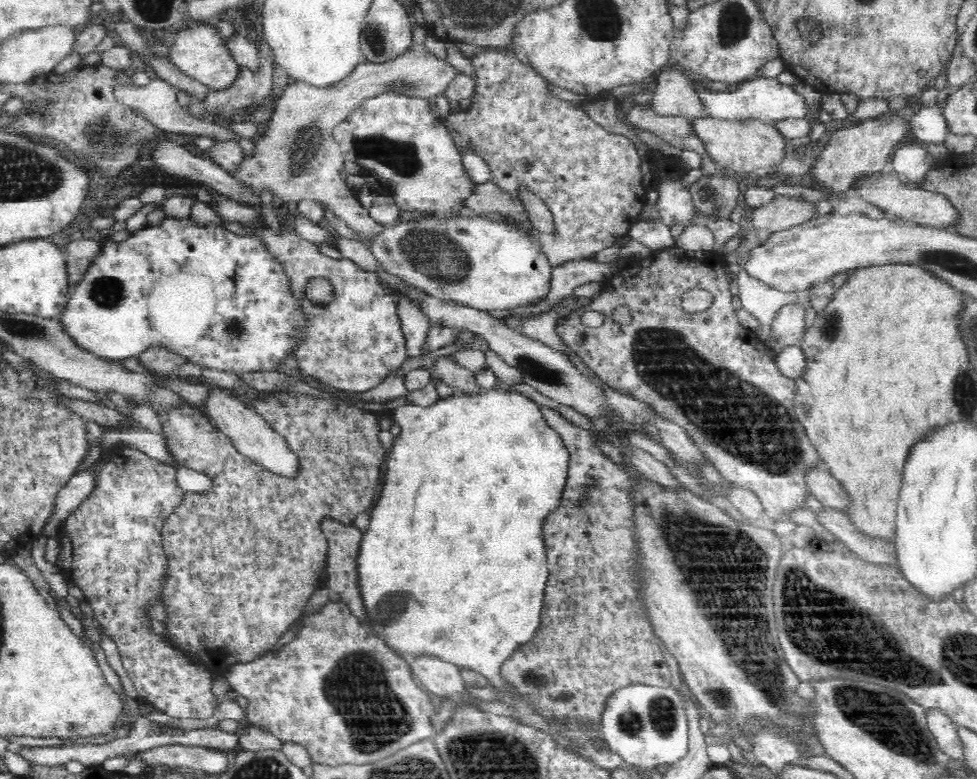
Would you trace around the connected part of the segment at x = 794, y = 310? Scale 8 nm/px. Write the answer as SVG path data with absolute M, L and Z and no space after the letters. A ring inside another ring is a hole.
M790 304L778 310L770 324L769 339L780 344L783 348L788 346L799 347L805 334L805 312L798 304Z

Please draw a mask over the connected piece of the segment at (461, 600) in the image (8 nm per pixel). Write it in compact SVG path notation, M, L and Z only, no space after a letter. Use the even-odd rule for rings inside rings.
M487 390L486 394L482 396L476 396L476 398L468 398L467 396L454 396L454 398L448 398L448 400L439 400L437 404L424 408L420 405L412 404L412 402L400 402L394 407L395 422L400 425L402 430L401 434L397 436L394 449L389 452L388 459L386 460L386 473L384 474L384 485L382 486L382 492L380 492L377 501L370 508L370 523L366 531L363 532L361 541L359 542L358 552L355 556L355 572L358 573L359 598L361 598L363 606L363 614L365 617L360 620L362 626L367 627L367 632L370 636L373 636L376 640L379 640L389 652L393 652L398 658L402 658L404 661L418 660L418 658L435 658L435 660L441 660L447 662L447 664L453 664L457 666L461 671L470 670L471 672L481 674L485 676L492 687L497 688L505 694L510 694L512 688L507 682L500 676L500 669L502 664L509 660L510 656L525 645L526 642L530 642L541 624L542 610L544 610L544 595L546 592L547 579L549 576L549 570L547 569L547 556L545 555L545 548L542 540L541 524L543 518L549 513L550 509L555 507L558 502L559 494L561 493L563 484L567 477L567 450L562 445L560 437L554 433L548 423L542 417L540 411L540 405L536 404L532 398L524 396L521 393L518 394L502 394L497 390Z

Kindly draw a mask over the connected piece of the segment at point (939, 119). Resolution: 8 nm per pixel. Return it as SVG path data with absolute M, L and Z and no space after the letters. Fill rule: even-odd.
M937 105L922 108L912 116L912 127L916 138L936 146L942 146L950 136L950 127L944 116L944 111Z

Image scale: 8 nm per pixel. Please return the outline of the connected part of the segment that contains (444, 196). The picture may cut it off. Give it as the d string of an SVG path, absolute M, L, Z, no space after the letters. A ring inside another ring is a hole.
M390 91L362 99L359 103L360 104L350 112L350 115L331 130L331 137L334 139L335 144L338 145L338 148L342 151L345 160L356 162L356 164L359 164L361 168L366 168L366 170L372 170L372 172L374 172L374 176L376 176L378 180L382 180L382 182L384 182L384 187L381 187L380 190L382 199L386 195L389 195L393 199L395 208L398 209L400 214L412 214L412 216L419 216L419 218L416 219L421 220L428 220L428 218L437 218L437 220L454 220L454 218L461 218L465 215L465 211L467 209L466 204L468 204L468 200L478 192L480 185L478 182L474 182L474 180L472 180L472 176L468 174L466 166L462 163L461 150L458 148L458 145L456 145L456 140L452 138L450 130L446 128L445 122L435 115L432 101L416 96L410 97L396 91Z

